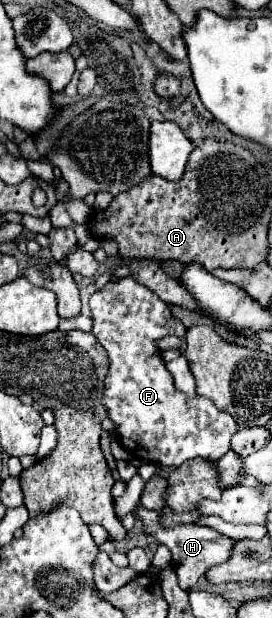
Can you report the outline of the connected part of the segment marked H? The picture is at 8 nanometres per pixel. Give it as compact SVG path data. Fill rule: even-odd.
M138 505L138 517L144 525L144 531L172 551L174 569L178 573L178 583L182 589L188 591L208 571L208 567L212 567L214 563L224 563L230 557L230 551L236 543L234 539L224 537L210 527L198 527L198 525L186 525L186 523L180 523L176 527L164 527L160 523L160 515L162 511L148 511L142 505Z

